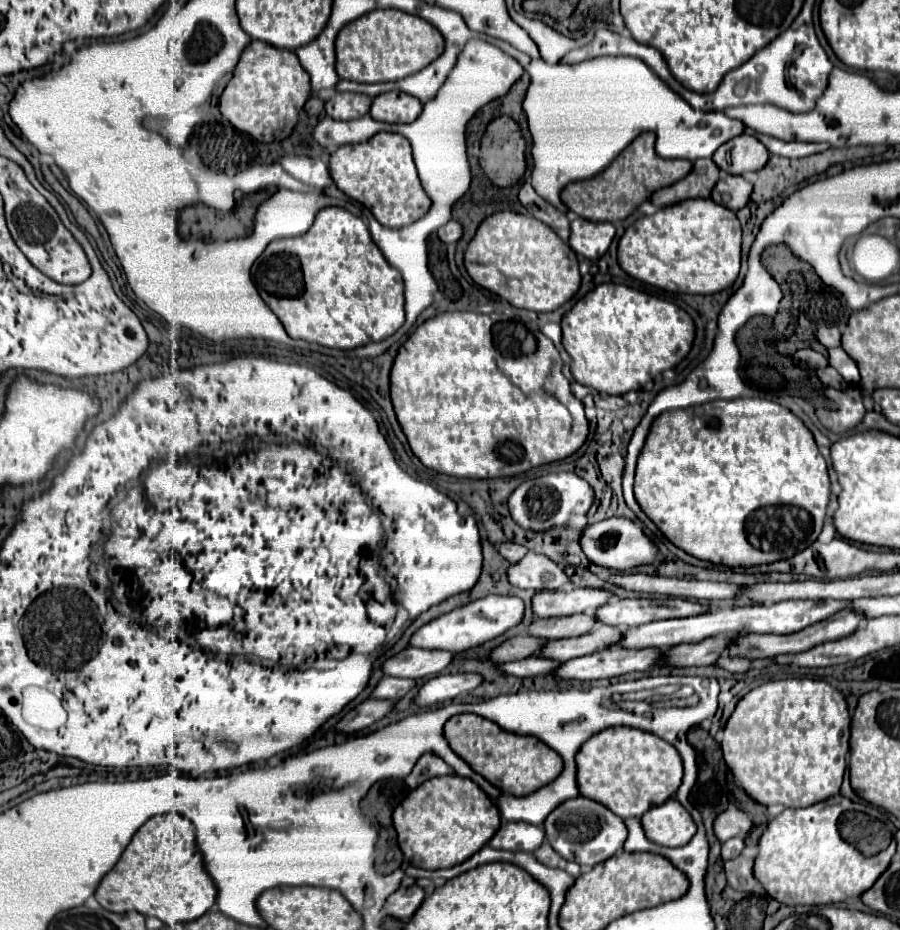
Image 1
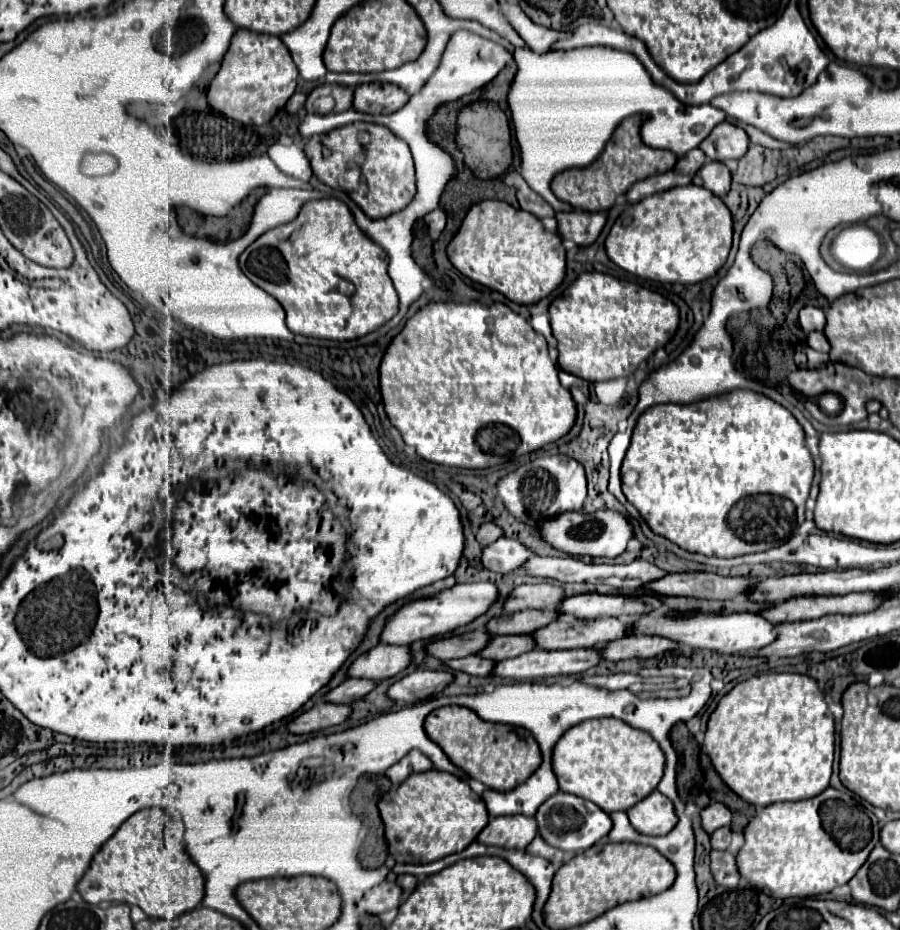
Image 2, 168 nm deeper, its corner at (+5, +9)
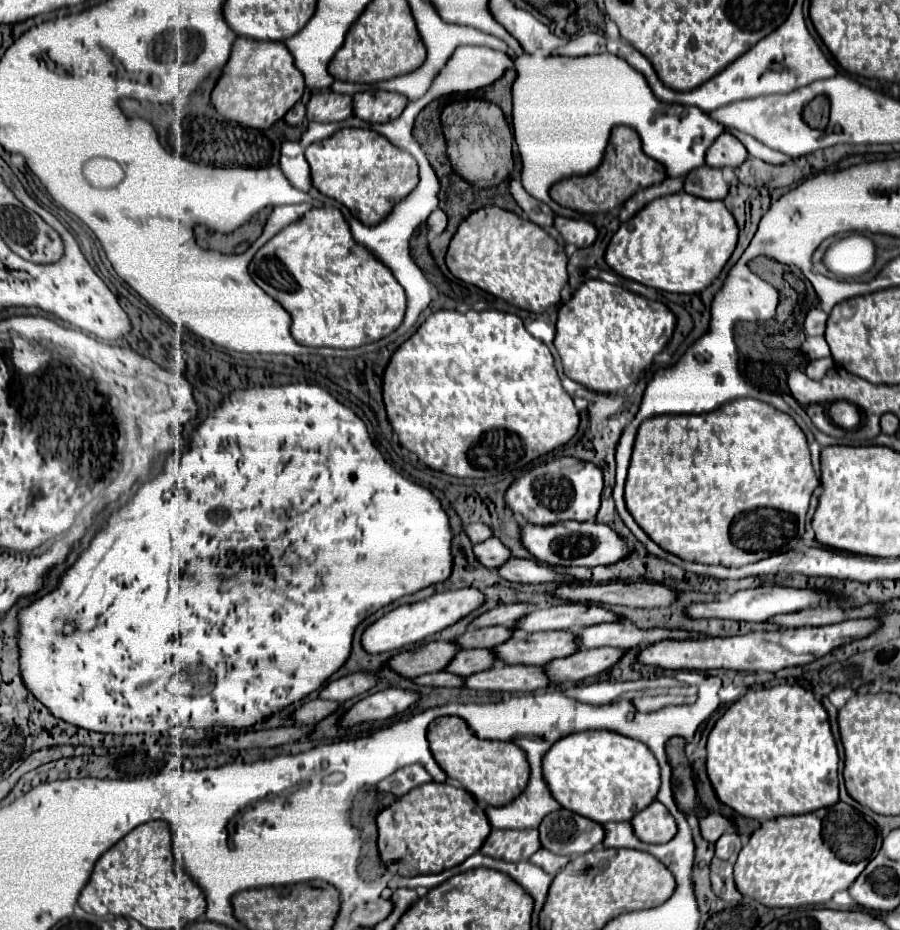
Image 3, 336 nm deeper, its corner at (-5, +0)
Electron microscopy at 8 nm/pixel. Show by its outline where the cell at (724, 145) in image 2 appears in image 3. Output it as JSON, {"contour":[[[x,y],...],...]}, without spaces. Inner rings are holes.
{"contour":[[[724,132],[708,148],[706,164],[712,168],[716,164],[730,164],[732,168],[736,168],[742,162],[746,162],[746,156],[748,156],[748,150],[744,148],[744,144],[740,144],[740,140],[736,136],[732,136],[730,132]]]}

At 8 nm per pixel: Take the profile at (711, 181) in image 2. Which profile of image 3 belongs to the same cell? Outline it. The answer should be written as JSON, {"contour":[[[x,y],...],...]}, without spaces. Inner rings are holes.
{"contour":[[[700,166],[700,168],[694,168],[686,176],[684,190],[688,194],[698,196],[698,198],[724,200],[728,196],[728,192],[730,192],[730,184],[722,178],[722,170],[720,168]]]}

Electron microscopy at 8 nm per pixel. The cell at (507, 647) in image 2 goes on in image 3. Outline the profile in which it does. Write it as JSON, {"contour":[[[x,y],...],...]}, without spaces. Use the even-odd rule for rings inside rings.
{"contour":[[[460,650],[446,670],[460,676],[470,676],[492,668],[496,662],[498,656],[494,654],[494,650]]]}

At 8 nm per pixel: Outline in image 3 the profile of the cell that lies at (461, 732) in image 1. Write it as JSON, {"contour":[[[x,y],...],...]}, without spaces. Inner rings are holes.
{"contour":[[[458,716],[436,718],[428,726],[430,750],[440,764],[440,768],[462,782],[462,786],[478,800],[490,806],[504,806],[518,798],[530,780],[530,764],[526,754],[514,742],[482,740],[474,730]]]}

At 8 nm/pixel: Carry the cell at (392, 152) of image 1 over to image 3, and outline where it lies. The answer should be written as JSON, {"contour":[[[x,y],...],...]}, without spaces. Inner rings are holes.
{"contour":[[[342,128],[328,140],[310,144],[304,156],[312,170],[312,184],[322,194],[342,202],[362,224],[368,226],[382,222],[398,202],[414,192],[418,184],[418,162],[374,130]]]}

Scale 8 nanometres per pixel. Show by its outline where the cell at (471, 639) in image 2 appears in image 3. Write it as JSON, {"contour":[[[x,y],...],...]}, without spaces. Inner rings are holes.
{"contour":[[[428,642],[418,648],[406,650],[394,656],[388,664],[402,676],[418,678],[428,672],[440,672],[454,660],[454,654],[462,650],[456,642]]]}

